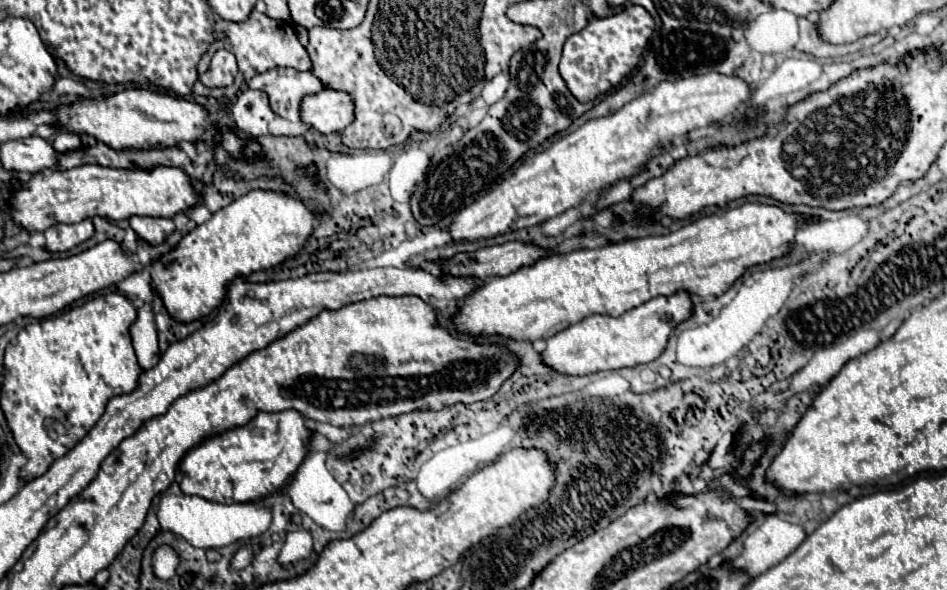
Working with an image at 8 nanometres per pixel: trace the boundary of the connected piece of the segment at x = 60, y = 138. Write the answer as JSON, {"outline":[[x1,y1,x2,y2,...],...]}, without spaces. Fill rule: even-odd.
{"outline":[[61,131,55,139,53,139,53,149,57,153,63,153,63,151,69,151,69,149,75,149,75,147,81,147,81,139,79,135,75,133,69,133,69,131]]}

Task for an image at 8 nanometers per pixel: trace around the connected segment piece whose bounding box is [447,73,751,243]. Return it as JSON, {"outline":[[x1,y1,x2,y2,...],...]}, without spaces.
{"outline":[[719,73,661,83,655,91,633,99,617,113,591,119,573,133,553,141,549,149,527,157,515,173,507,173,507,177,483,197,459,209,447,225,447,233,453,243,473,243,557,217,577,207,591,191,639,173,655,145,665,145,673,137,685,137,693,129,725,121,741,105,747,105,749,97,749,87,739,77]]}

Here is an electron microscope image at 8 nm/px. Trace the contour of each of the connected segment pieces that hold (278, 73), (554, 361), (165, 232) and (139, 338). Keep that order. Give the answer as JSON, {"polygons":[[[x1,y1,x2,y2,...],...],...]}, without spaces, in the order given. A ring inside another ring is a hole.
{"polygons":[[[271,69,249,81,249,89,267,93,273,113,283,119,299,121,299,103,305,95,313,95,323,89,319,79,311,71,301,73,297,69]],[[677,291,671,297,657,297,619,317,589,315,583,321,559,331,547,341,543,361,559,373,589,375,607,369,635,367,655,361,667,347,671,329,693,315,693,297,689,291]],[[131,217,129,219,131,229,145,239,147,243,163,243,167,237,175,233,175,223,169,219,157,219,157,217]],[[149,305,139,307,137,321,131,327,131,339,133,339,133,347,135,347,141,369,155,367,161,353,159,353,159,347,157,347,155,319,153,319,153,313,151,313]]]}

